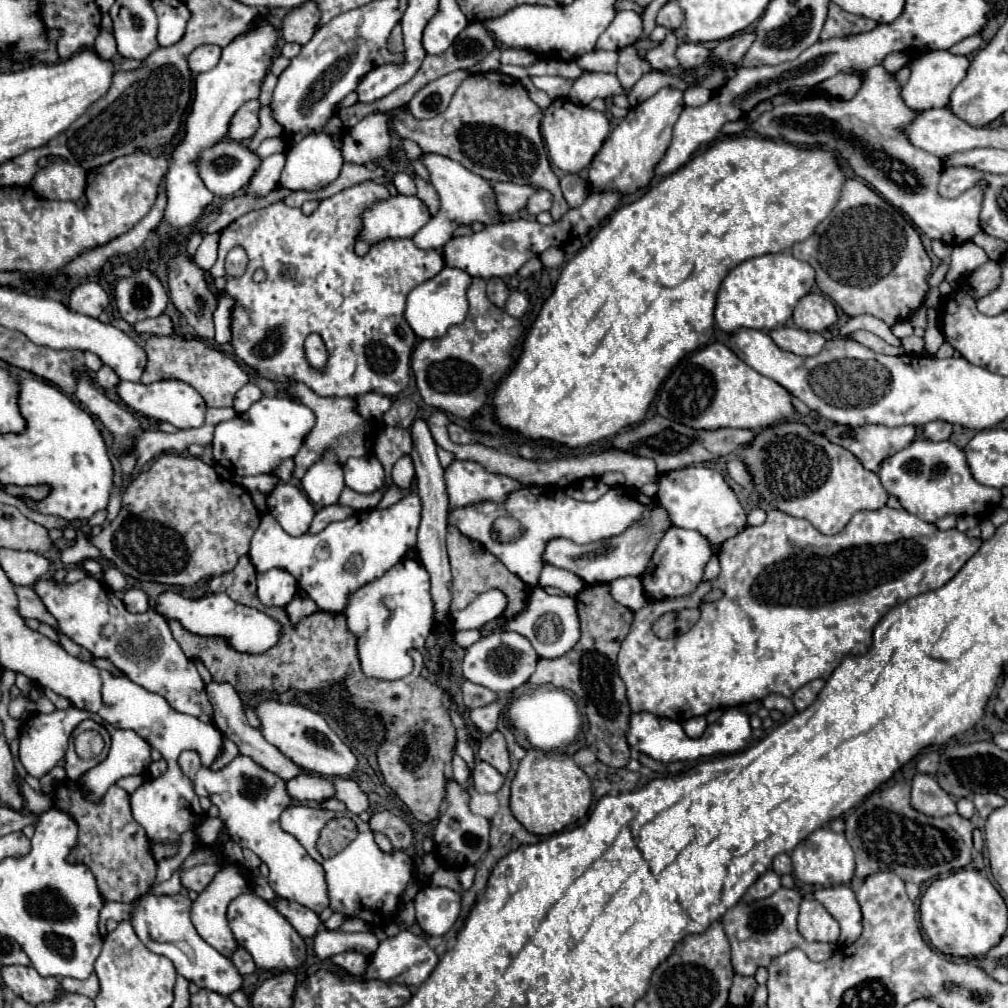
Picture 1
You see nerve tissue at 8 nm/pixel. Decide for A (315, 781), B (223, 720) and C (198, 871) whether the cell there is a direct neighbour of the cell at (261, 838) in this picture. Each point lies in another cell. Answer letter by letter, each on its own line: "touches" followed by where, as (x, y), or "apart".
A: touches (286, 791)
B: touches (254, 761)
C: apart

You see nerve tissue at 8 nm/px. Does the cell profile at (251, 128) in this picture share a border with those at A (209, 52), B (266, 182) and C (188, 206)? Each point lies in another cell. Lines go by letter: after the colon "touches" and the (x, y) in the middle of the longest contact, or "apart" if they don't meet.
A: apart
B: apart
C: touches (236, 111)

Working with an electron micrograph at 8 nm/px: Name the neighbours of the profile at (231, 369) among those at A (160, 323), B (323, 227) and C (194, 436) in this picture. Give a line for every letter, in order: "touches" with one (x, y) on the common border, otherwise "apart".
A: touches (160, 335)
B: touches (238, 360)
C: touches (219, 406)

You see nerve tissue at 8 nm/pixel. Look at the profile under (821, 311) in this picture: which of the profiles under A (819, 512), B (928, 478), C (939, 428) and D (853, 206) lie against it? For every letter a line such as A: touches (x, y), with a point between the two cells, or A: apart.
A: apart
B: apart
C: apart
D: touches (825, 295)

